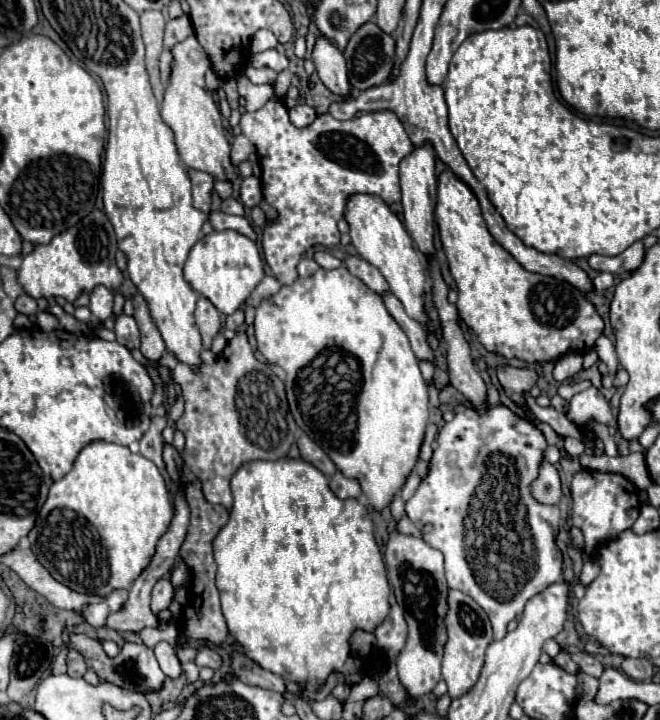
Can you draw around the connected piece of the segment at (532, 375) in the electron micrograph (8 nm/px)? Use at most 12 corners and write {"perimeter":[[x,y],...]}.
{"perimeter":[[497,366],[497,378],[511,400],[525,404],[523,392],[537,382],[529,368]]}

